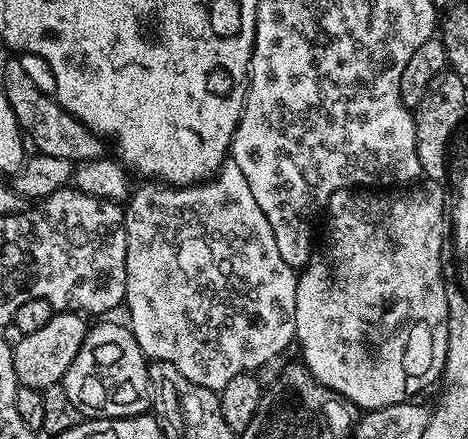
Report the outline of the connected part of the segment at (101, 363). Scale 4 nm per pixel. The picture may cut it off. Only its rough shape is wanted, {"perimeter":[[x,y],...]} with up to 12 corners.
{"perimeter":[[92,324],[61,382],[84,418],[152,408],[126,324]]}

